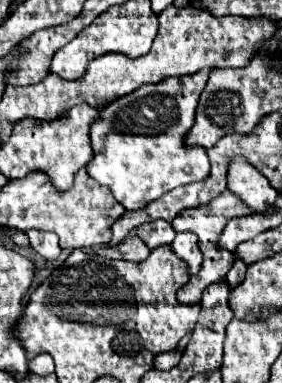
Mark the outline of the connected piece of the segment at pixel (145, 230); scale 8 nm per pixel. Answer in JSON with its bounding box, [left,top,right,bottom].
[136,219,176,249]

